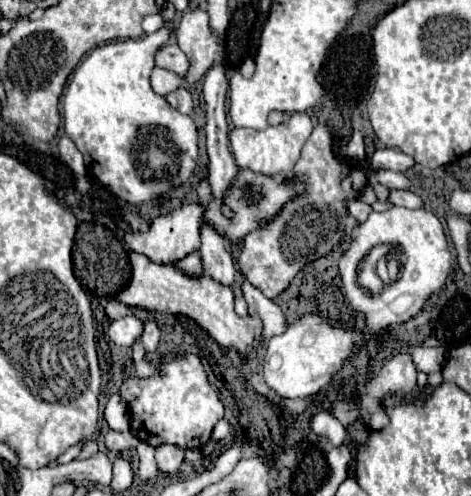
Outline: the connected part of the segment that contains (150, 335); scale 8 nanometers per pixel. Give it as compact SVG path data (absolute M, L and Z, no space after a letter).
M145 322L145 332L141 336L141 346L145 348L147 354L151 354L151 352L157 350L157 344L159 344L159 328L157 328L157 322Z

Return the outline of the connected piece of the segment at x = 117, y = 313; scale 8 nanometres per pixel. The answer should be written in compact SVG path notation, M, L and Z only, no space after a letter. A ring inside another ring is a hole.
M107 300L105 302L105 314L107 314L109 320L119 320L119 318L131 314L131 312L129 312L129 308L125 304L115 302L115 300Z

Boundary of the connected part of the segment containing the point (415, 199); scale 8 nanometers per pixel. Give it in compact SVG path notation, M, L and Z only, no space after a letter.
M393 190L389 200L395 206L405 206L405 208L421 208L423 206L423 200L417 194L413 194L411 190Z

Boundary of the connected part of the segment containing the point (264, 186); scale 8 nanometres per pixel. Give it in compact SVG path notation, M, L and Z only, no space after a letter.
M239 170L239 174L235 176L229 192L227 192L227 204L233 208L235 216L227 218L221 214L221 204L217 204L217 200L213 200L213 204L209 204L209 212L213 212L213 208L217 208L217 216L221 216L221 224L217 224L217 230L221 234L225 234L231 242L239 242L241 238L245 238L245 234L249 234L253 228L261 226L265 220L273 218L281 206L291 200L293 196L297 196L303 190L301 182L295 184L285 184L279 178L273 176L257 176L255 172L249 170Z

